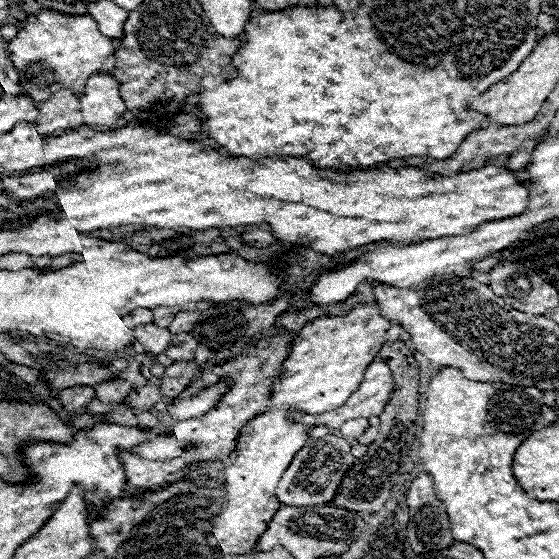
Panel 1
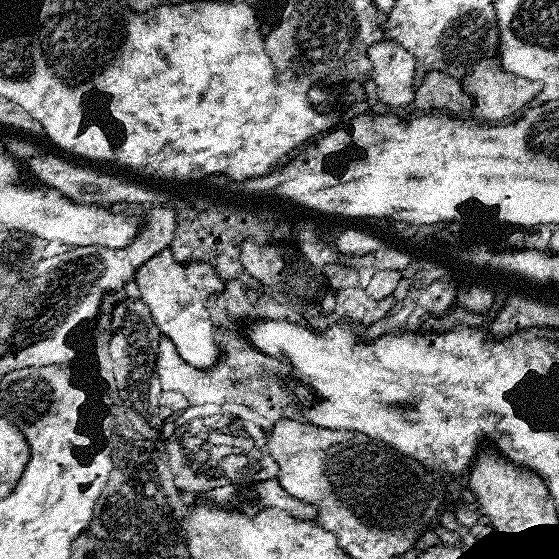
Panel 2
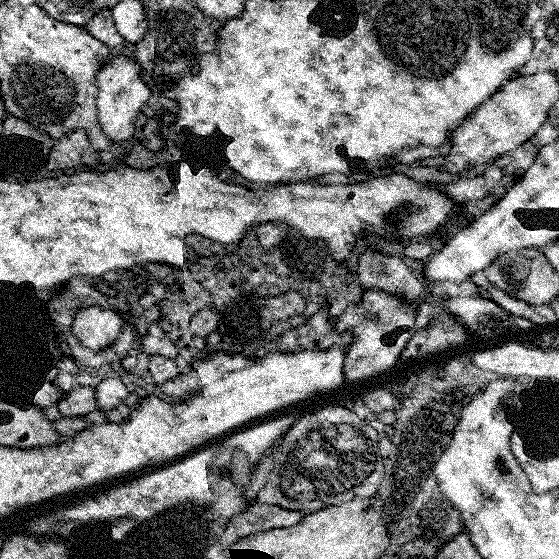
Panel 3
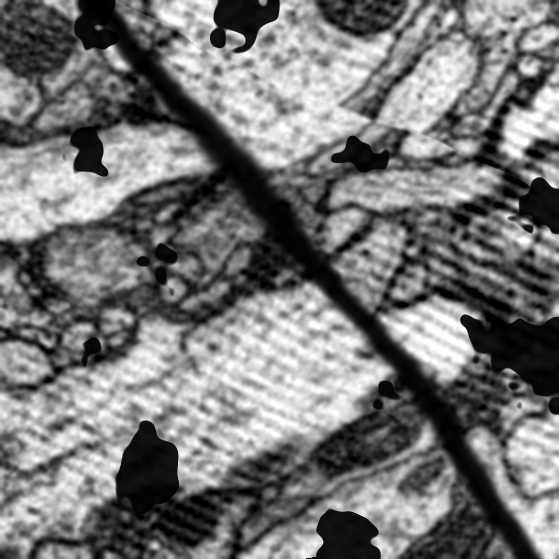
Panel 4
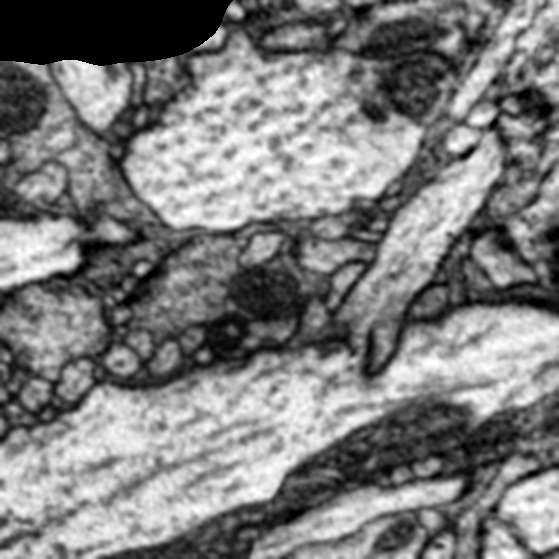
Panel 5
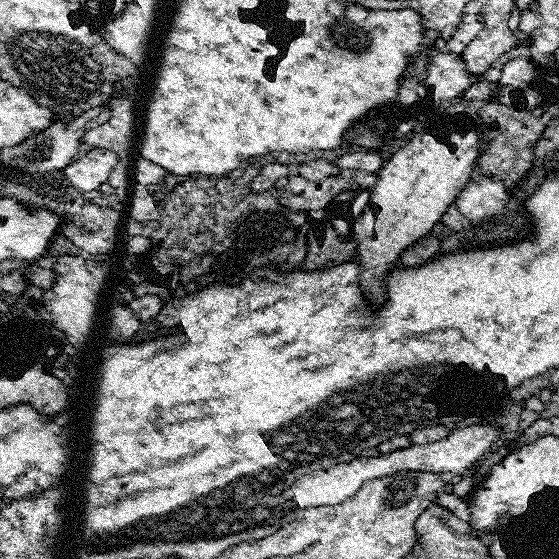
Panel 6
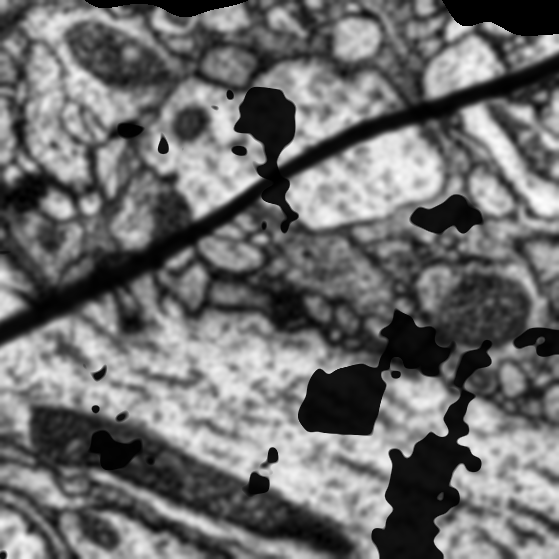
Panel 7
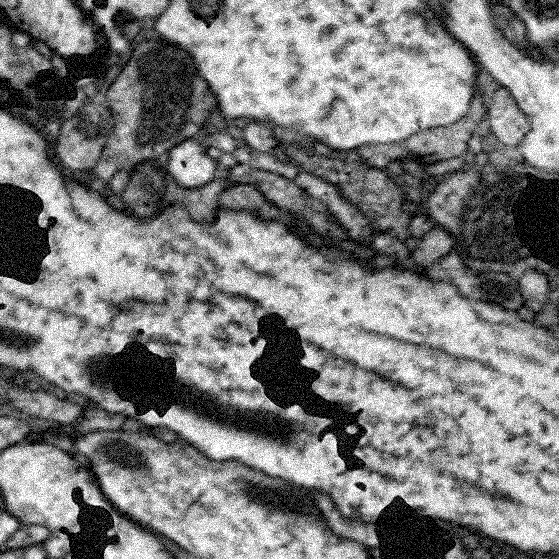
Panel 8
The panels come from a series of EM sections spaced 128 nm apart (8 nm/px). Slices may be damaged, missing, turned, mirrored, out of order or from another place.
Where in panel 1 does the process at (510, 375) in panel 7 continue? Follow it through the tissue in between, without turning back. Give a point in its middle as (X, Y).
(74, 399)

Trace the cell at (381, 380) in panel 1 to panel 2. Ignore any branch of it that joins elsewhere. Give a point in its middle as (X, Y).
(243, 378)

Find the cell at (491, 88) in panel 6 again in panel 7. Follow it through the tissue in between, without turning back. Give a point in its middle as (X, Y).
(92, 203)

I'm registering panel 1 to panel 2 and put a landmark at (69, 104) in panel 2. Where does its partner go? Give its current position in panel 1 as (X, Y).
(431, 91)

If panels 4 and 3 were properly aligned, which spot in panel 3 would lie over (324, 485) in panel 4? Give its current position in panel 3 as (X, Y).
(291, 504)

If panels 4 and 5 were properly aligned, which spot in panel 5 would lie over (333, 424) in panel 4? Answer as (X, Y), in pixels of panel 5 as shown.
(299, 484)

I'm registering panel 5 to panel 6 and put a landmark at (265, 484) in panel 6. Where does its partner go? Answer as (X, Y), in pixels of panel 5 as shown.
(253, 514)

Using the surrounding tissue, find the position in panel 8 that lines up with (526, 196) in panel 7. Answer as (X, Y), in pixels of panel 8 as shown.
(544, 116)

